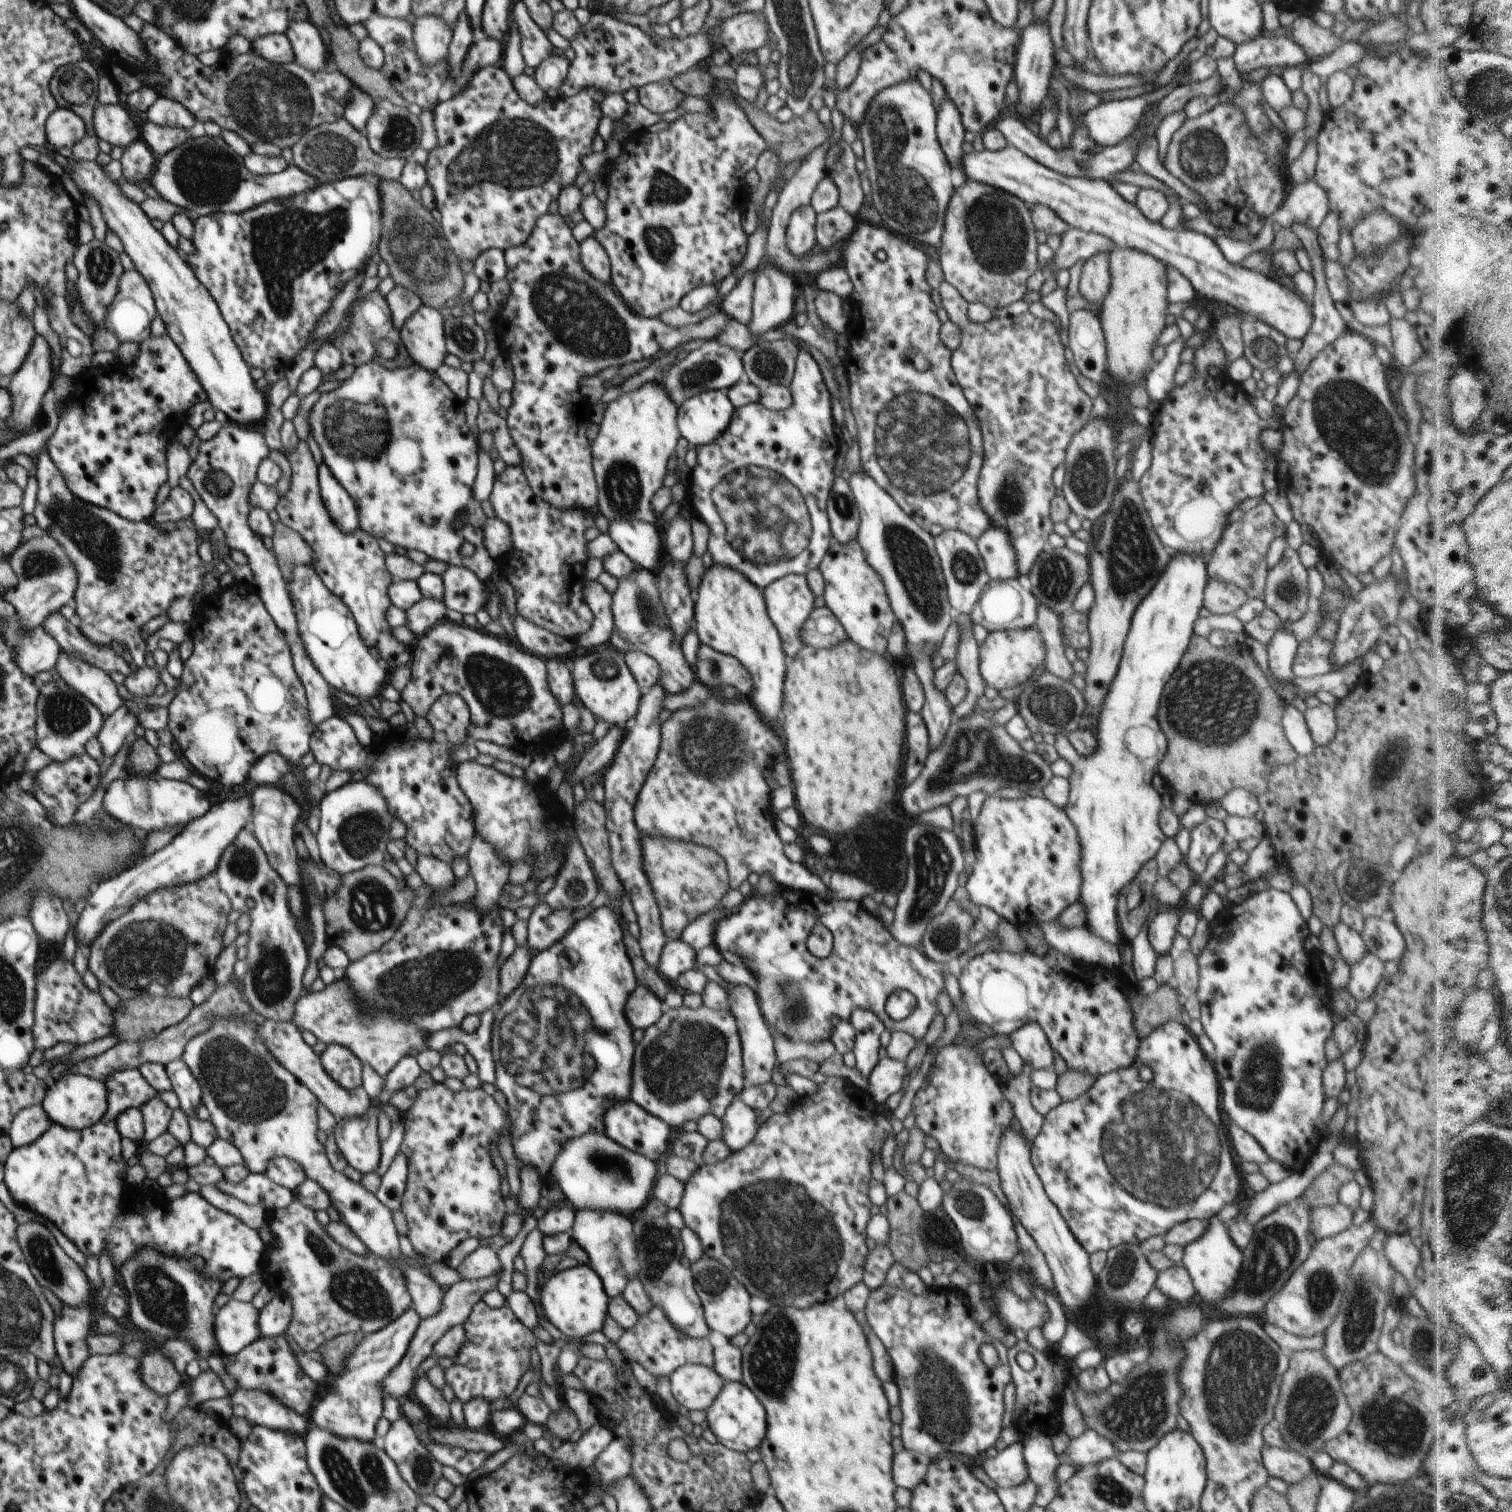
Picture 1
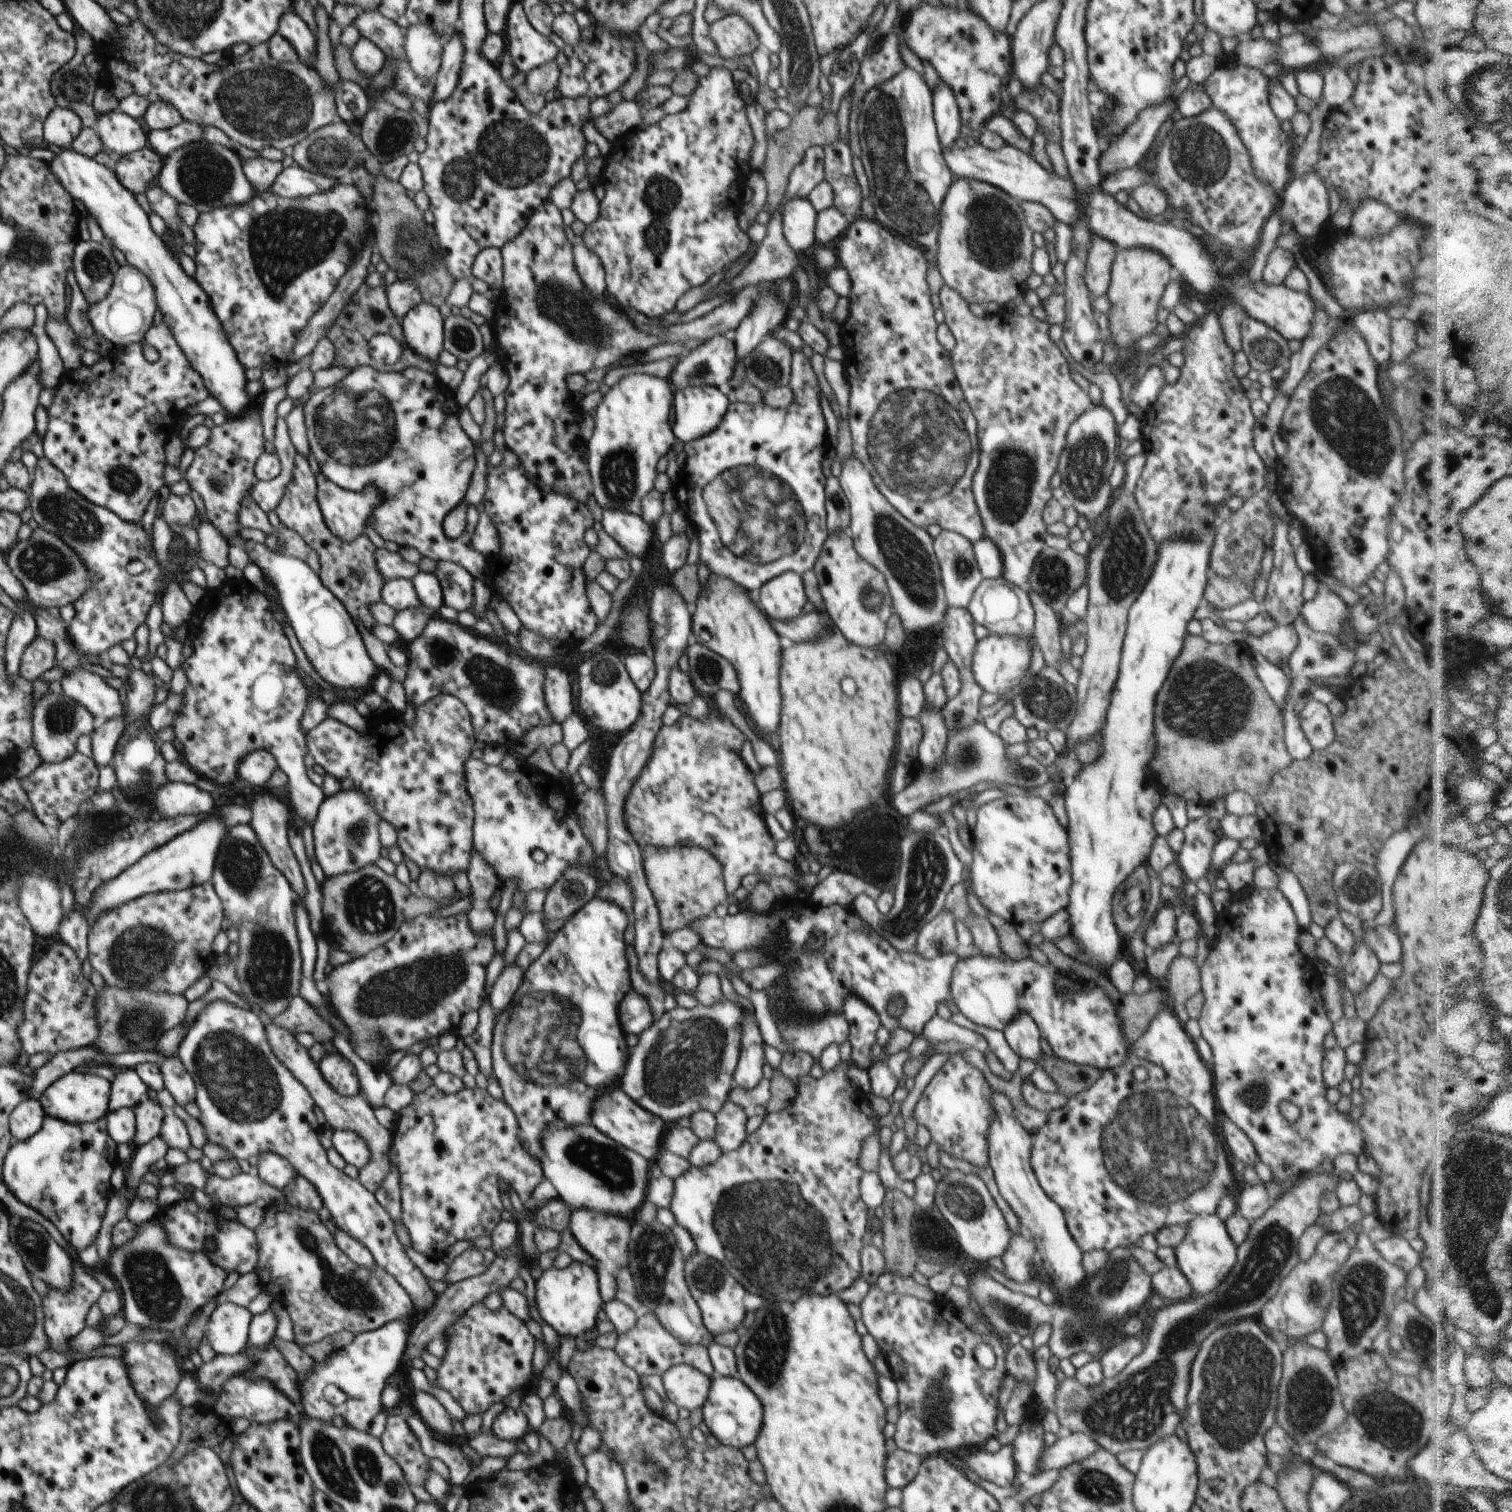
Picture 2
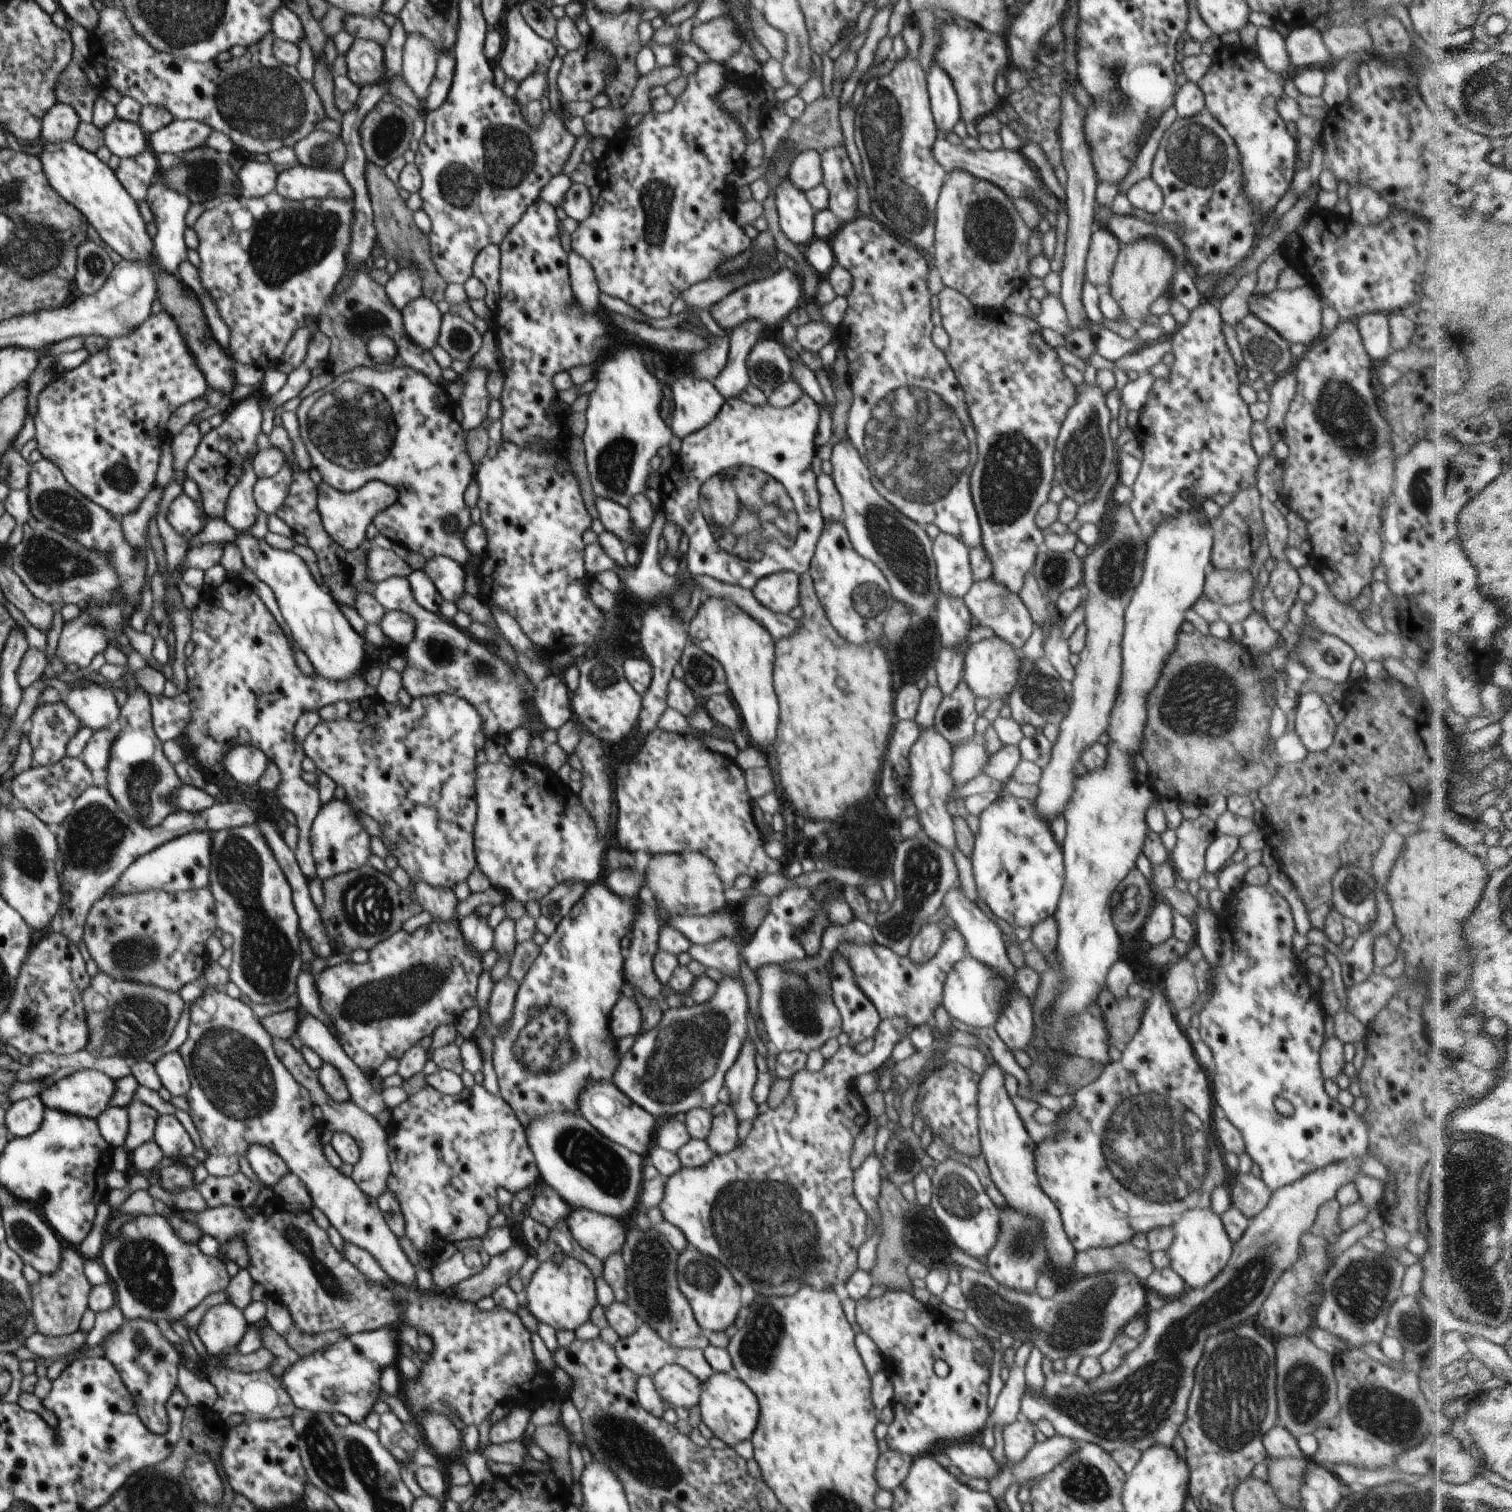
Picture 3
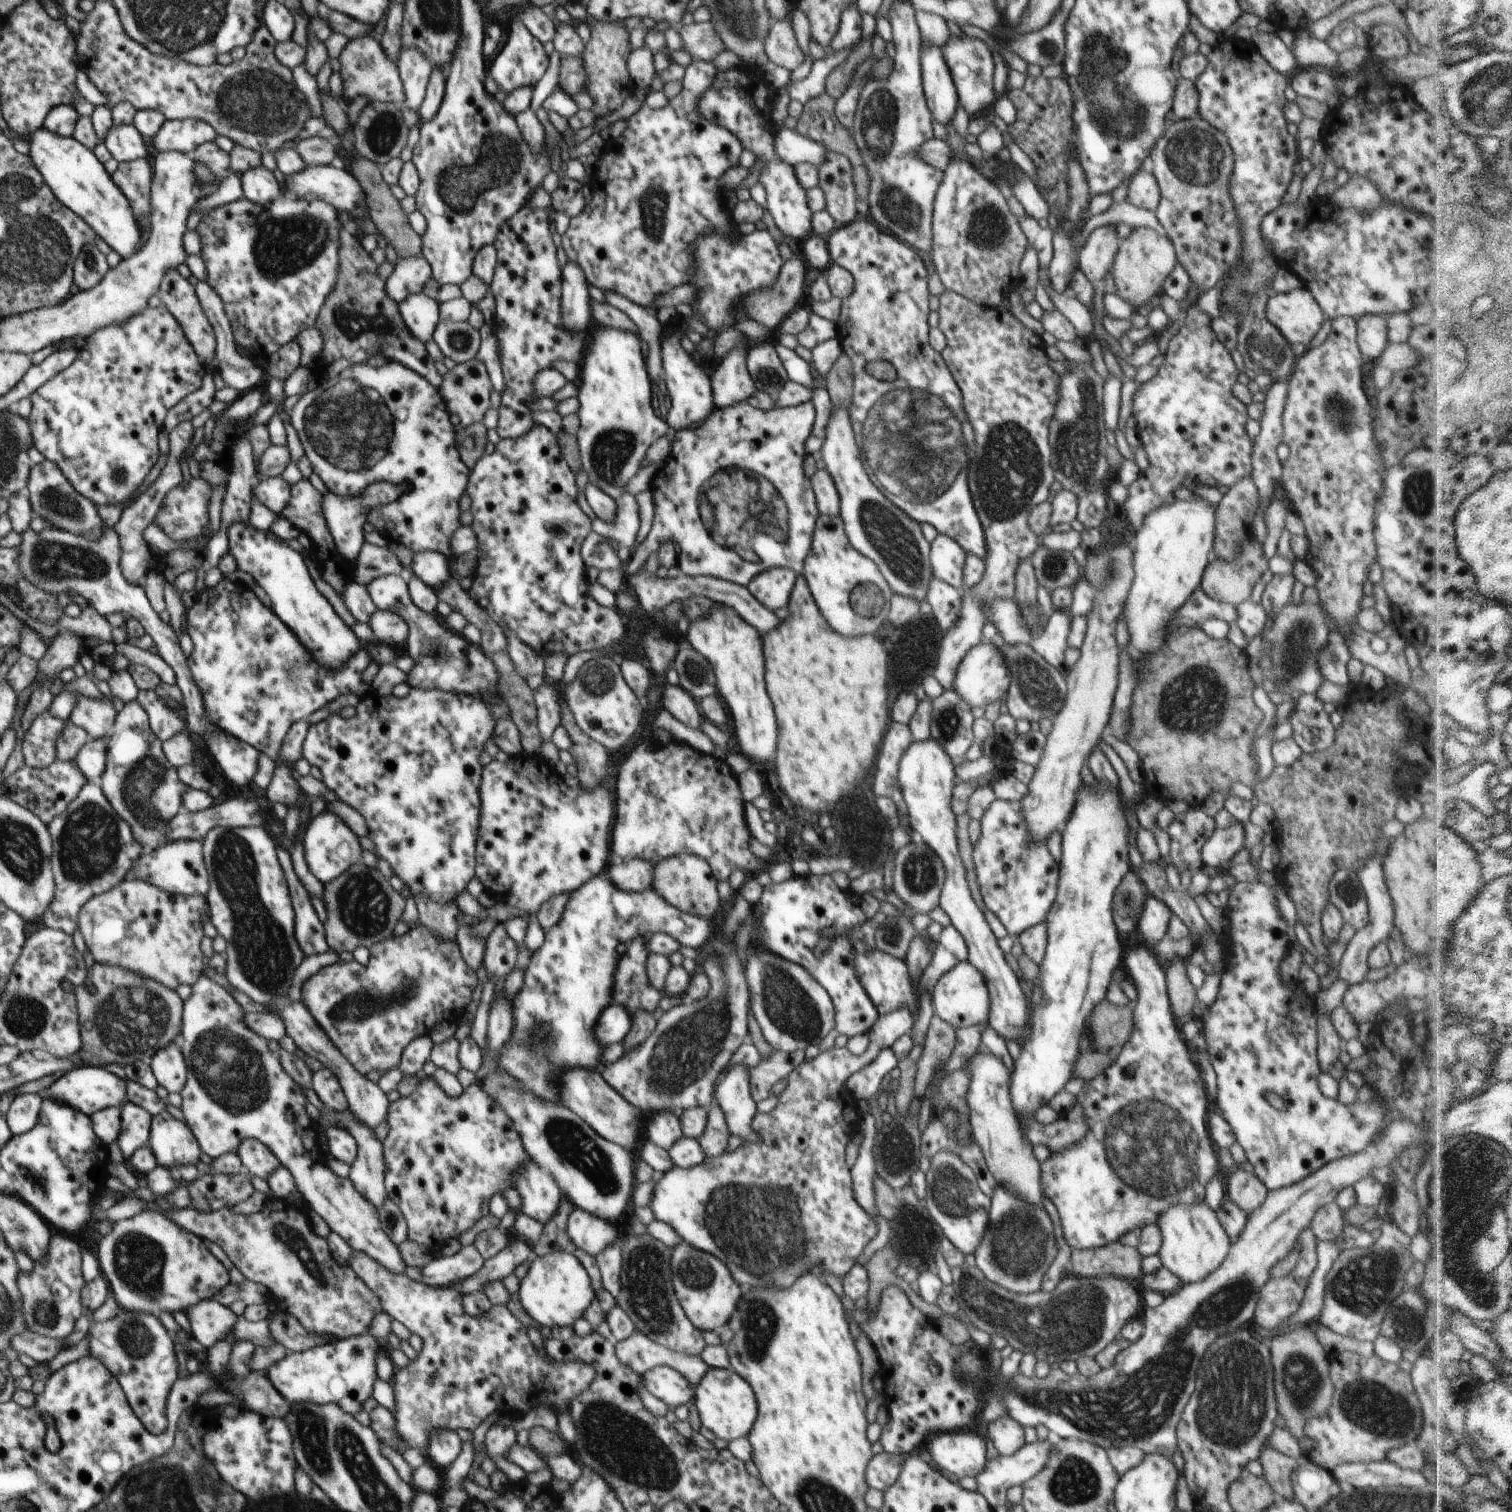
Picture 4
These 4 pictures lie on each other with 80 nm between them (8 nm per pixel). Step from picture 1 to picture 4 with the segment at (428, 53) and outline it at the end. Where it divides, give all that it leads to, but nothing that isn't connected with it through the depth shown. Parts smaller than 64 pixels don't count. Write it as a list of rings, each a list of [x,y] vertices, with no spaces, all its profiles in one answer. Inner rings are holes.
[[[417,46],[402,48],[397,69],[404,85],[404,105],[409,109],[418,110],[422,104],[433,68],[431,60]]]

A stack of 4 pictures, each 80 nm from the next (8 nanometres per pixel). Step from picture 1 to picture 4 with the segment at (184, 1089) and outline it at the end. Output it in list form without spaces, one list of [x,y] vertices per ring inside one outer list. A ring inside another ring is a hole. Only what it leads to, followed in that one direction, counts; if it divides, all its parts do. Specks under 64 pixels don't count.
[[[175,1043],[169,1044],[151,1060],[151,1069],[158,1084],[170,1092],[178,1092],[185,1087],[187,1066],[181,1051]]]

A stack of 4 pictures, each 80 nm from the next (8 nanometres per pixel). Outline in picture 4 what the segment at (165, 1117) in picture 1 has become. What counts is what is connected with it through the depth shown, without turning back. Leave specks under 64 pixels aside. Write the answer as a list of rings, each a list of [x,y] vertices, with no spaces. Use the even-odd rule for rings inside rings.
[[[131,1101],[121,1109],[121,1133],[117,1143],[127,1161],[140,1146],[148,1144],[148,1134],[151,1134],[150,1120],[153,1120],[153,1116]]]

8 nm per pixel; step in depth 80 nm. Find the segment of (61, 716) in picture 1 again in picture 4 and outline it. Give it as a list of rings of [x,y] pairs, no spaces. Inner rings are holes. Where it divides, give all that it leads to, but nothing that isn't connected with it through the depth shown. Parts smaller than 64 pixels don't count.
[[[48,710],[33,720],[22,741],[24,760],[28,767],[45,769],[57,760],[57,741],[68,721],[56,718]]]

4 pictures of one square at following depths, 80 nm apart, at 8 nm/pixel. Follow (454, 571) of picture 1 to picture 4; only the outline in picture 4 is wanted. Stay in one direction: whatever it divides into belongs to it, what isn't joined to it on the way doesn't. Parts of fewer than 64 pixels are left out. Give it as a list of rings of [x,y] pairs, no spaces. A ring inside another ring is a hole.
[[[430,551],[415,553],[411,570],[428,586],[442,589],[452,576],[456,576],[450,571],[449,564],[452,560],[442,553]]]

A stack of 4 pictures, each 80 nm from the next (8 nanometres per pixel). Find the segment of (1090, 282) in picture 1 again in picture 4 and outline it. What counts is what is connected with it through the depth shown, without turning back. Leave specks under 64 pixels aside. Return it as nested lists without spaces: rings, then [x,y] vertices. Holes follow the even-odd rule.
[[[1116,223],[1094,229],[1079,250],[1079,269],[1090,282],[1104,280],[1112,270],[1120,244],[1115,226]]]

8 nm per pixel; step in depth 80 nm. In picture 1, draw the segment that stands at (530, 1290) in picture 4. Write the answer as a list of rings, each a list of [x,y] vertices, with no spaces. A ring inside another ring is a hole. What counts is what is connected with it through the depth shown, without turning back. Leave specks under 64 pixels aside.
[[[578,1265],[554,1272],[541,1286],[541,1304],[545,1317],[570,1339],[580,1340],[592,1332],[602,1332],[610,1297],[602,1279],[590,1265]]]

